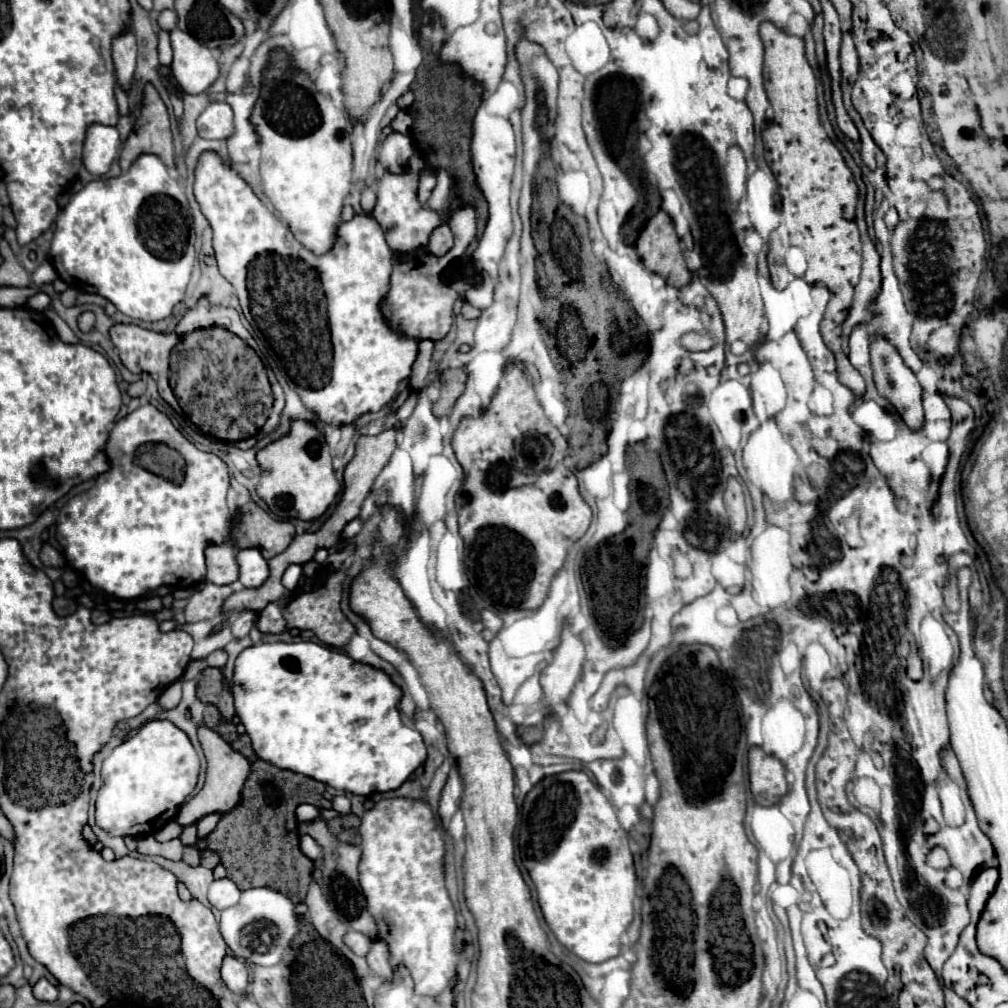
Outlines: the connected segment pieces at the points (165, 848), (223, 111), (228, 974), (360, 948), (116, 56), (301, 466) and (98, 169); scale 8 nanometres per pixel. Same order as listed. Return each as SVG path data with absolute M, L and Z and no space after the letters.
M149 837L147 849L151 849L149 851L151 855L161 855L161 857L167 857L171 861L179 861L181 853L183 853L183 845L181 845L179 839L171 839L167 843L157 843L155 837Z
M213 101L197 119L203 139L227 139L233 133L233 109L225 101Z
M227 955L227 957L223 959L221 977L223 977L225 985L227 985L235 995L247 993L247 987L249 987L249 973L247 973L245 963L241 963L239 959Z
M349 931L349 933L343 937L343 941L345 941L345 945L347 945L355 955L361 955L361 957L365 957L365 955L369 953L369 949L371 949L371 939L365 937L365 935L359 933L359 931Z
M129 31L113 41L113 61L117 69L117 83L125 93L129 93L133 85L133 73L135 73L135 59L137 59L137 45L135 35Z
M293 421L285 437L269 443L257 453L257 461L261 467L257 495L281 519L313 521L327 511L341 489L333 473L329 447L313 423Z
M93 123L87 129L85 147L83 147L83 165L95 177L101 177L109 171L113 159L119 151L119 133L115 127Z

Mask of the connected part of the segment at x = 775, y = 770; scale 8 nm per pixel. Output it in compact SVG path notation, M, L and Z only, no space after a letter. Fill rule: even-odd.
M759 747L749 749L749 783L759 805L775 805L787 793L785 767L779 759L763 753Z

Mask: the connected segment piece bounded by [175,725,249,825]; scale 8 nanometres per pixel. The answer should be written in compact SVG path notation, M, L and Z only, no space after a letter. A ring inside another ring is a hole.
M205 725L199 727L199 741L201 741L201 747L203 747L203 753L205 753L205 759L207 759L207 781L205 781L205 787L189 803L185 803L181 807L179 815L175 817L177 823L193 825L209 813L225 815L225 813L233 811L235 805L239 803L243 783L249 775L249 761L241 753L233 751L231 745L227 741L223 741L215 731L207 729Z

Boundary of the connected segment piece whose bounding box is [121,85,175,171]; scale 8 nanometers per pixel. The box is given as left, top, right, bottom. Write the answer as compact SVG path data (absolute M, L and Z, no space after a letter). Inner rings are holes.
M145 85L143 97L145 99L143 99L141 115L151 115L151 121L149 119L137 121L133 133L129 135L129 139L125 141L125 145L121 149L121 169L127 171L131 167L131 163L143 153L153 153L167 167L175 167L169 111L153 85Z

